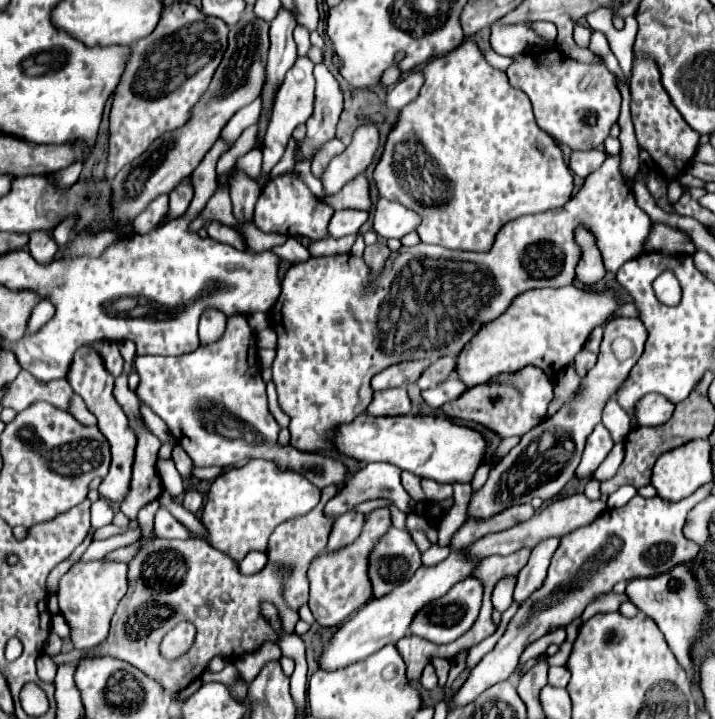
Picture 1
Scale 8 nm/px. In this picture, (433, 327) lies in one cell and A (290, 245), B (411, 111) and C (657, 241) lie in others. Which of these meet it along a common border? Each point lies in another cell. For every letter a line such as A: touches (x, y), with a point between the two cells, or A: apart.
A: touches (301, 261)
B: touches (497, 232)
C: touches (646, 237)

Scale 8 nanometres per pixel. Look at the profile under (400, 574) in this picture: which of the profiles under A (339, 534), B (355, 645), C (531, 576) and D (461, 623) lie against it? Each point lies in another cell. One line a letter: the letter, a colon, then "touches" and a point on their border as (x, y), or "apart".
A: apart
B: touches (399, 584)
C: apart
D: apart

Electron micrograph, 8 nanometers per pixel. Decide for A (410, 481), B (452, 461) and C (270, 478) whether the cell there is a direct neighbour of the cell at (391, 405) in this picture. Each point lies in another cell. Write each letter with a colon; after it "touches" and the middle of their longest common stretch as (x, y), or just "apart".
A: apart
B: touches (390, 416)
C: apart

